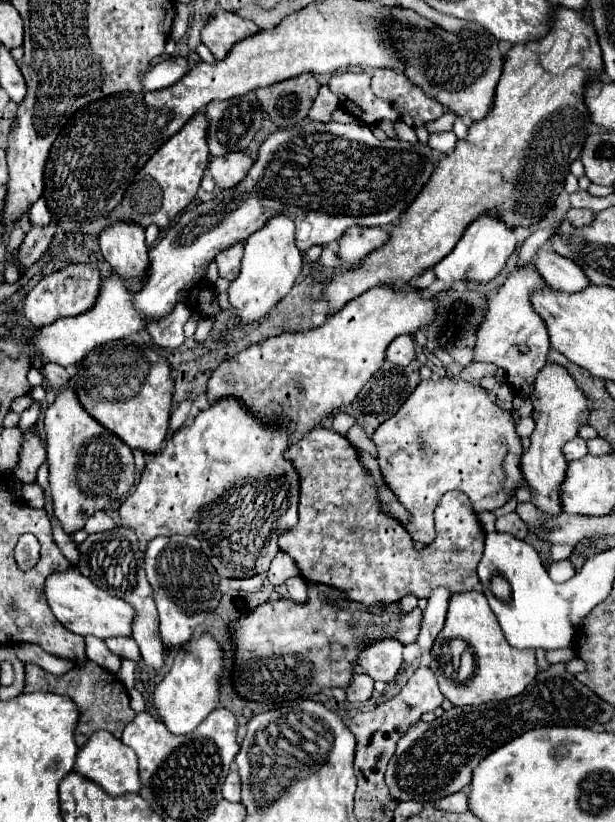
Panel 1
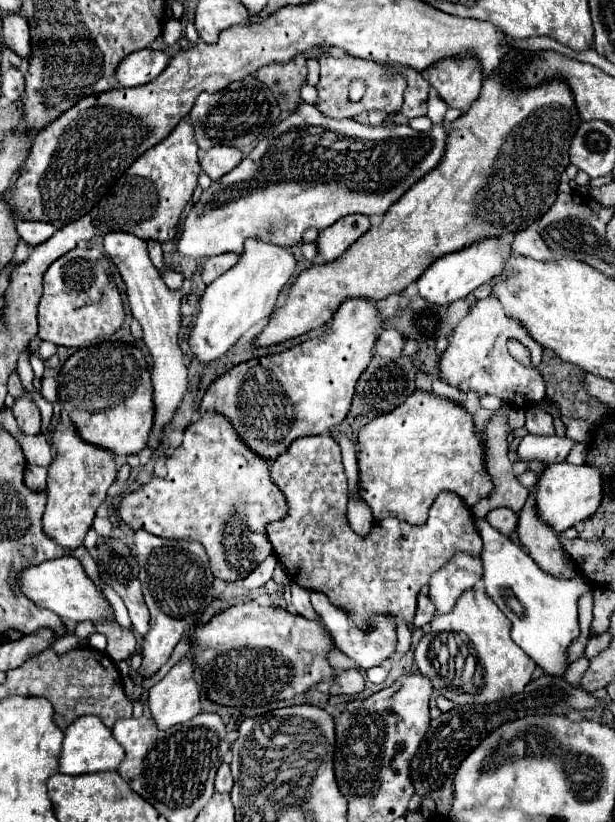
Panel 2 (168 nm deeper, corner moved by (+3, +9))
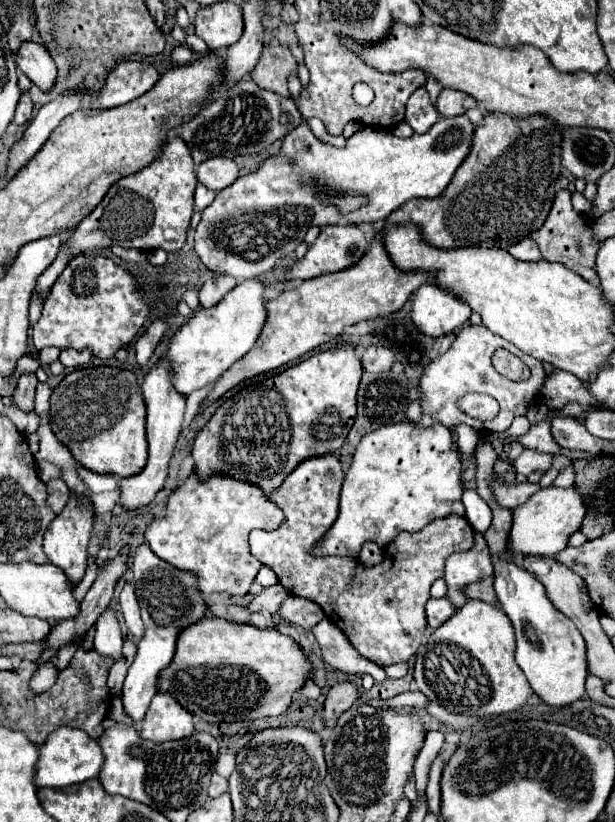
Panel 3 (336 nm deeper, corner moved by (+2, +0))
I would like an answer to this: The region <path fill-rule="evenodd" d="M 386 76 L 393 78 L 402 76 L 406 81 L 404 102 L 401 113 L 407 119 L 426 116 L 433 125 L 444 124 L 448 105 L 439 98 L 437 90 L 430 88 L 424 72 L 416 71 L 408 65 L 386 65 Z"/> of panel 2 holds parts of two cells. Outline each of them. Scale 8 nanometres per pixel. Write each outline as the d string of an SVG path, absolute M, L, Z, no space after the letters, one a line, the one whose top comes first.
M395 64L386 65L386 76L388 78L402 76L406 81L404 102L400 112L407 119L427 116L430 84L424 72L416 71L415 68L408 65Z
M430 88L428 95L428 113L426 117L431 119L433 125L442 125L444 124L447 110L448 105L443 102L443 99L439 98L437 90Z

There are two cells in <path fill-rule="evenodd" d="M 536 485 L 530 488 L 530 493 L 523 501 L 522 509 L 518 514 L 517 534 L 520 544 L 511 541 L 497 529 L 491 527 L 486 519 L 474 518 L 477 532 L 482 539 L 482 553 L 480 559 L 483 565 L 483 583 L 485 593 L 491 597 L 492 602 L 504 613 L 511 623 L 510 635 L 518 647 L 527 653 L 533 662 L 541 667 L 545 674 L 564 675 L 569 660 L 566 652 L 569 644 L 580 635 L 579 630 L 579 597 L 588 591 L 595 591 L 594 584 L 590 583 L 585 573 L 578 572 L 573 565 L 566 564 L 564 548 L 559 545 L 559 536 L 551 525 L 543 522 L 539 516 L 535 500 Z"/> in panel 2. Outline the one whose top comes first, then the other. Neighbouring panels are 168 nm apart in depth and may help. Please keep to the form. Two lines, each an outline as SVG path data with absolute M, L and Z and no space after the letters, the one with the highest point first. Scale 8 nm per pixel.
M536 485L530 488L530 493L523 501L522 509L518 514L517 534L520 545L532 556L535 563L543 571L551 573L557 578L570 578L577 572L573 565L566 564L564 548L559 545L559 536L551 525L543 522L539 516L535 500Z
M474 518L477 532L482 539L482 553L480 559L483 565L483 583L485 593L491 597L492 602L504 613L508 622L511 623L510 635L518 647L527 653L533 662L541 667L545 674L564 675L568 668L569 660L566 652L569 644L580 635L579 630L579 597L588 591L595 591L594 584L590 583L585 573L575 572L570 578L557 578L543 571L523 546L511 541L497 529L491 527L486 519Z

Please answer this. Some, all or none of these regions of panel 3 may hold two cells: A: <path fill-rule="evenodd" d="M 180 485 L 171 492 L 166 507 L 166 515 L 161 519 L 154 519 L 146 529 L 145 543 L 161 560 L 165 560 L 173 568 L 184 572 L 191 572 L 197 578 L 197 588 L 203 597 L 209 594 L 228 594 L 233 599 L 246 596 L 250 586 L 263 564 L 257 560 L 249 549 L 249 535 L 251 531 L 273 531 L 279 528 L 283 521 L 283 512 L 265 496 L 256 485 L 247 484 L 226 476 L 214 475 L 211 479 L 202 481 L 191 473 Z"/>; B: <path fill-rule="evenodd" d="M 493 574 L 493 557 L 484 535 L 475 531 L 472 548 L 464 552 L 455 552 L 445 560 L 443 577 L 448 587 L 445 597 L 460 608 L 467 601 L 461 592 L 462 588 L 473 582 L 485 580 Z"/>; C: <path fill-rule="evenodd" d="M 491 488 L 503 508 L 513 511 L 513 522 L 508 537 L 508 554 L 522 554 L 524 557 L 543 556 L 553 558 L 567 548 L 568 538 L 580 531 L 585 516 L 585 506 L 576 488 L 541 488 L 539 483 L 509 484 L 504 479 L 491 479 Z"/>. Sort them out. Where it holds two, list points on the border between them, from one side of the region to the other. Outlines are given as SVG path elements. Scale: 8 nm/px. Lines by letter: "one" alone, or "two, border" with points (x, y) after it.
A: one
B: one
C: two, border (541, 489), (533, 493), (513, 511)

